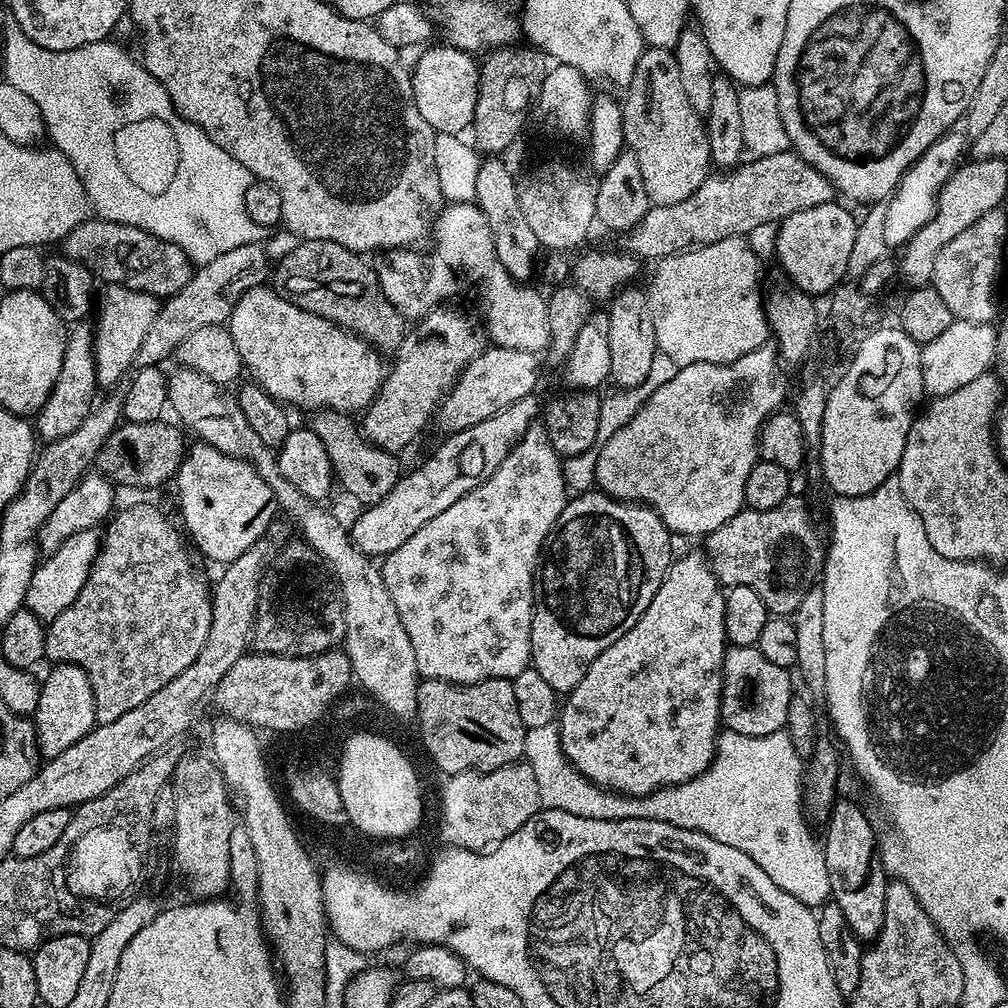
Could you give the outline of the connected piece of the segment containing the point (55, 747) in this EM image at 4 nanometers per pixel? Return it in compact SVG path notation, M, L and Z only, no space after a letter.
M60 662L53 668L39 685L40 700L34 713L34 732L40 735L40 748L48 758L62 754L97 727L94 690L86 670L73 662Z

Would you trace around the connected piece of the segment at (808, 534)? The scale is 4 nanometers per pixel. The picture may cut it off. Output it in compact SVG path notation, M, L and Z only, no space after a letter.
M788 495L782 503L770 510L760 512L756 508L745 507L702 540L702 551L721 585L728 588L750 586L750 590L754 590L754 594L758 594L762 602L766 602L773 617L788 618L798 610L802 598L806 598L811 588L817 587L826 563L825 541L820 541L820 536L816 533L816 524L812 521L812 512L808 509L807 502L796 495Z

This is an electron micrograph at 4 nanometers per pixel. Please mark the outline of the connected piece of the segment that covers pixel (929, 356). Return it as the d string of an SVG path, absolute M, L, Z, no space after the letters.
M953 319L943 334L938 334L930 343L920 349L922 358L922 382L929 397L945 396L966 382L985 375L992 363L998 360L998 328L995 323L966 322Z

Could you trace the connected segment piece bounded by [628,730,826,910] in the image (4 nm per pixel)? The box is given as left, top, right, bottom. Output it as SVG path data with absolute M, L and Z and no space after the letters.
M727 730L721 731L716 741L714 759L702 775L695 776L692 780L680 784L660 786L655 791L641 795L640 797L644 804L629 804L628 802L628 812L640 812L636 818L637 820L661 820L670 826L678 826L691 832L706 834L710 838L714 838L714 842L722 842L726 846L734 846L734 850L742 850L742 854L746 854L746 858L754 858L754 862L758 862L758 866L762 866L762 870L766 870L766 874L770 874L770 879L774 882L774 886L786 890L786 894L794 894L794 898L798 898L798 902L802 902L807 908L816 910L825 903L826 873L824 870L824 854L818 840L816 842L815 838L808 833L810 820L804 811L802 757L796 753L793 741L788 744L780 744L780 731L766 734L765 736L747 736L746 734L738 734L737 732Z

